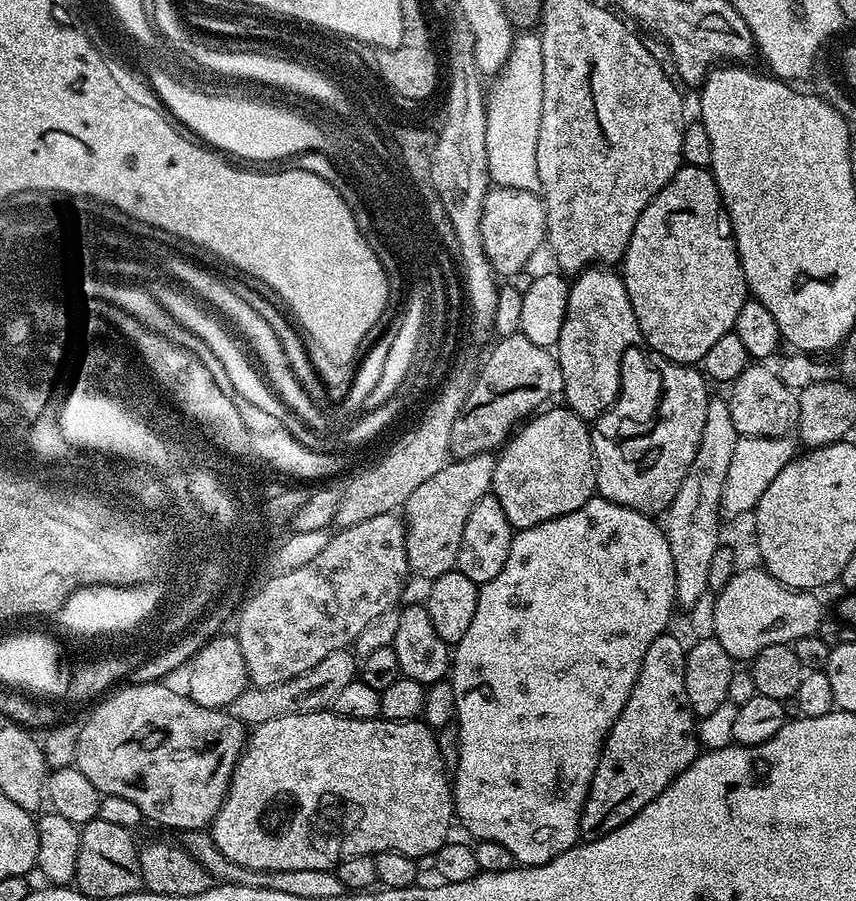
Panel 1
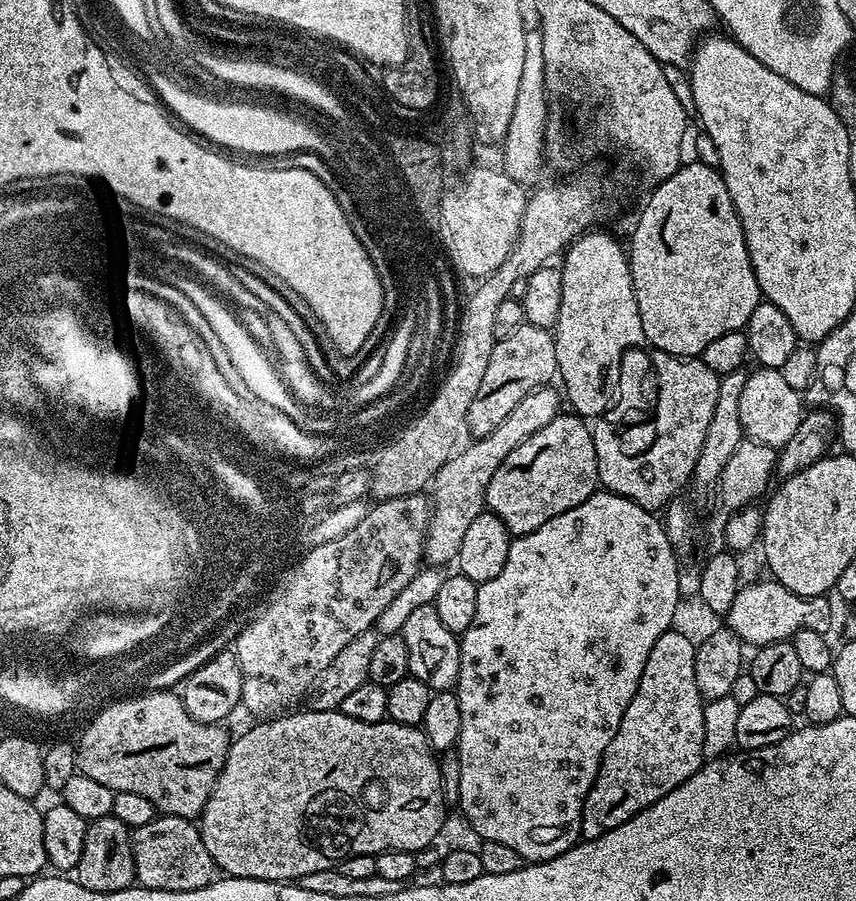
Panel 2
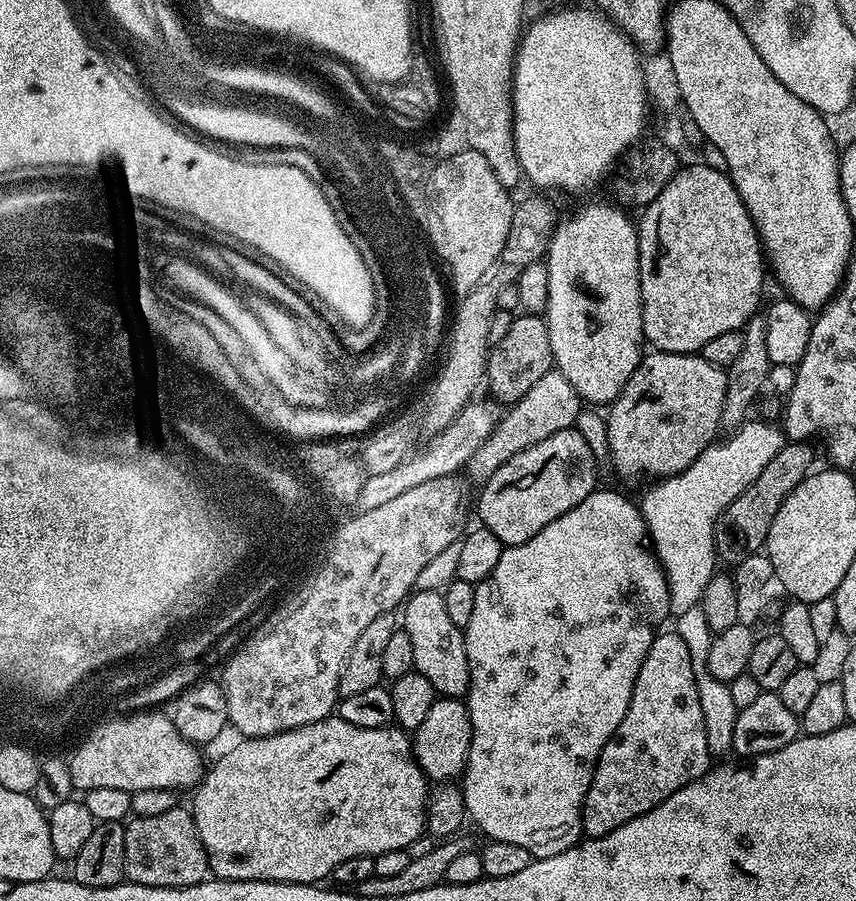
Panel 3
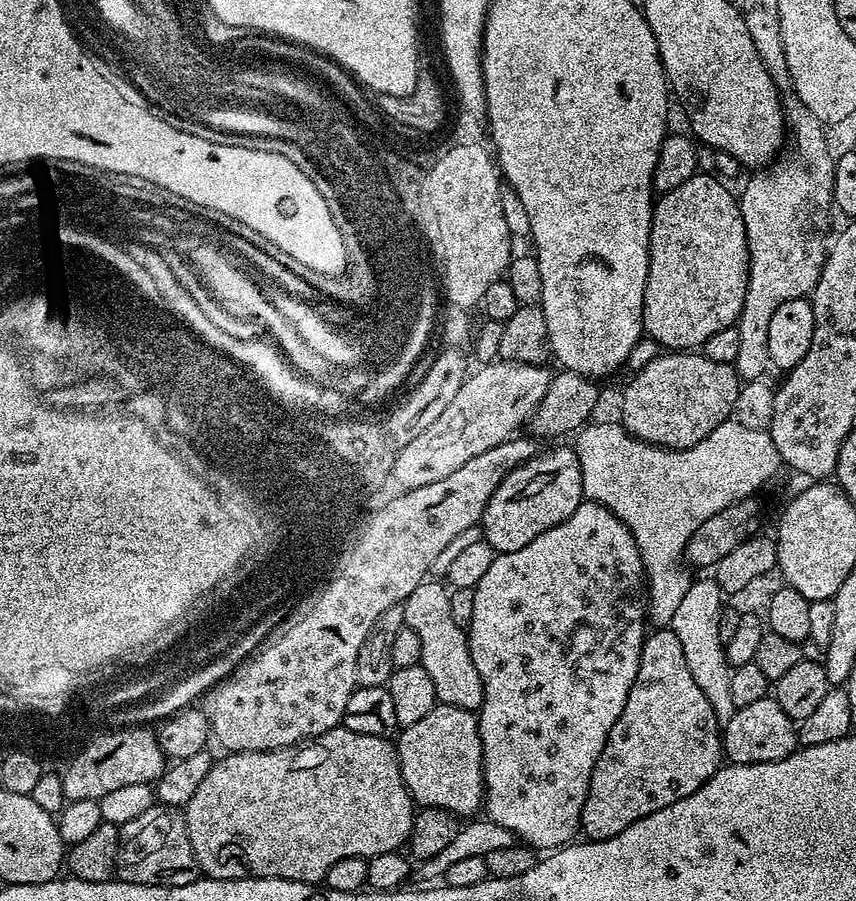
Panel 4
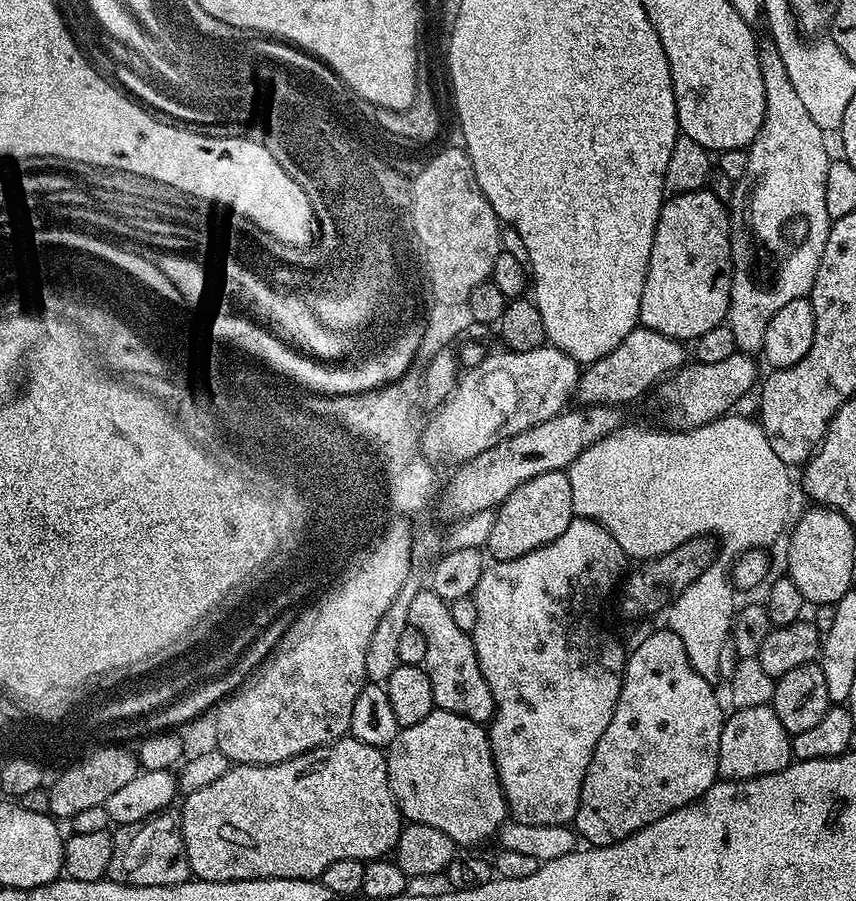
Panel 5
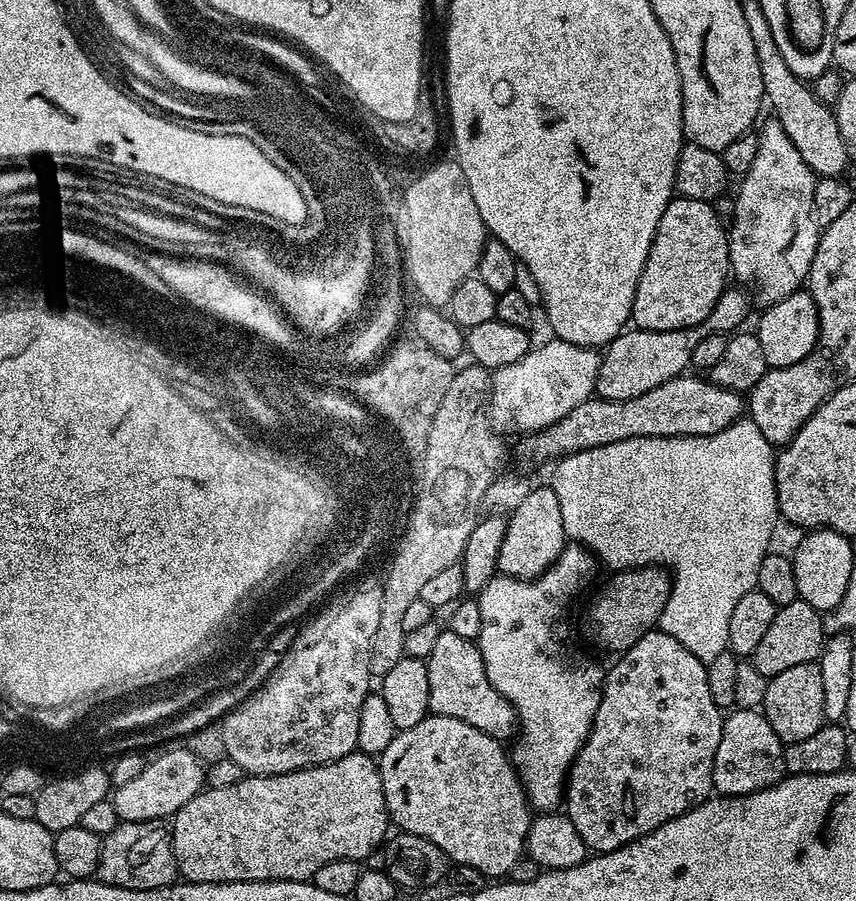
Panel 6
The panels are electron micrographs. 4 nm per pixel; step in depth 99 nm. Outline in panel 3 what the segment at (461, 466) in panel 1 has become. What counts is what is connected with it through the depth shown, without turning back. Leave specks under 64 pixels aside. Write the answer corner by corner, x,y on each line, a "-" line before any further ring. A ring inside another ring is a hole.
555,370
542,374
542,378
538,378
538,382
530,386
530,390
526,390
523,398
511,405
506,414
501,415
500,423
490,434
490,438
486,438
486,442
482,442
478,450
474,450
466,465
466,473
468,472
469,476
467,479
473,485
483,485
484,481
490,478
490,474
494,474
498,466
506,466
506,462
510,462
514,454
522,454
522,450
538,446
542,438
550,438
550,434
558,434
558,430
573,427
581,410
580,396
574,386
566,382
566,374

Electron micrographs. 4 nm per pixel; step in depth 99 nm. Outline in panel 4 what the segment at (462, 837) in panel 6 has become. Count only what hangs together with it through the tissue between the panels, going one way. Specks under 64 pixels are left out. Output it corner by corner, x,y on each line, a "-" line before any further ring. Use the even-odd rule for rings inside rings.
437,703
426,718
403,729
399,736
395,746
402,778
408,793
420,808
441,808
457,818
472,818
481,811
484,802
484,759
476,712

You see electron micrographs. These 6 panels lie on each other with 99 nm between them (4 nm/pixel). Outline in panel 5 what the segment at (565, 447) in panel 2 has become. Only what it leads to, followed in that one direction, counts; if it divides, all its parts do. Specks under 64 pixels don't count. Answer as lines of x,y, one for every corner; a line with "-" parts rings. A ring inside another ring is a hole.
567,471
538,474
522,482
522,486
515,488
495,509
487,551
490,556
492,551
493,561
522,558
522,554
530,554
530,550
554,542
554,538
558,538
558,534
570,526
573,518
572,491

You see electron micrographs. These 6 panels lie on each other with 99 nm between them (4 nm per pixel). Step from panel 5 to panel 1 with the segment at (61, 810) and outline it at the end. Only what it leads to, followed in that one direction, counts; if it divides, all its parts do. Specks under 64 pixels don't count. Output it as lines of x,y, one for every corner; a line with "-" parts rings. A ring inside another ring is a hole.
128,682
109,691
84,724
79,725
74,767
86,774
103,795
134,802
142,810
145,821
153,820
164,828
204,830
211,825
228,794
232,772
246,747
246,725
235,720
227,710
198,706
183,691
175,692
166,685

